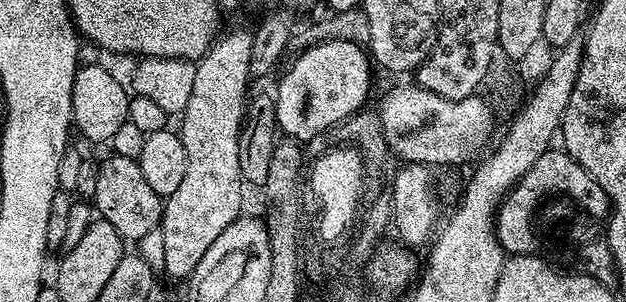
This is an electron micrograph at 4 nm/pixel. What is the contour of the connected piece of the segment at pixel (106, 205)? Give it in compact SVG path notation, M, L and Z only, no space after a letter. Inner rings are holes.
M108 154L103 164L98 164L99 189L93 200L94 210L98 218L109 221L113 229L125 241L141 240L151 230L158 228L163 219L164 200L145 181L145 173L141 173L138 159Z

